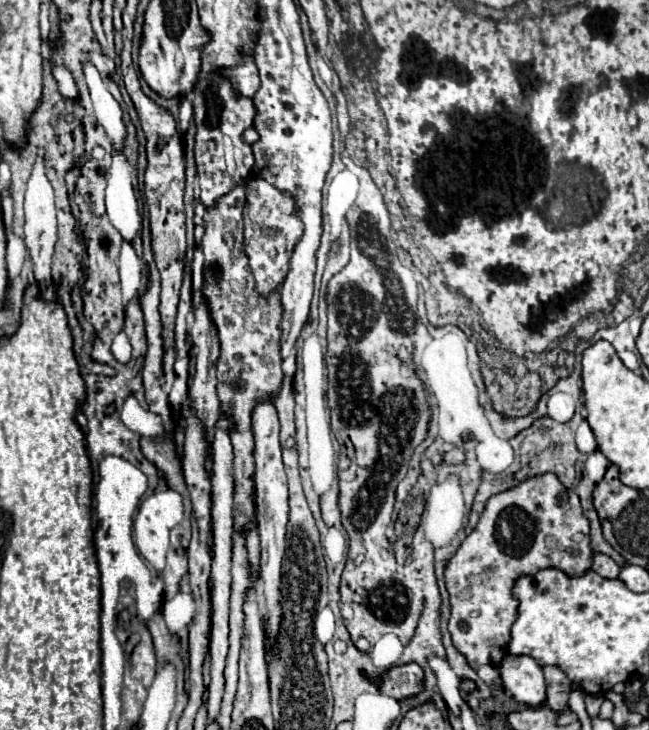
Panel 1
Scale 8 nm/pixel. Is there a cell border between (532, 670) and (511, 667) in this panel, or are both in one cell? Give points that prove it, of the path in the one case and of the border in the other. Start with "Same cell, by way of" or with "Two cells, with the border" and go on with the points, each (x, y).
Same cell, by way of (521, 670)

